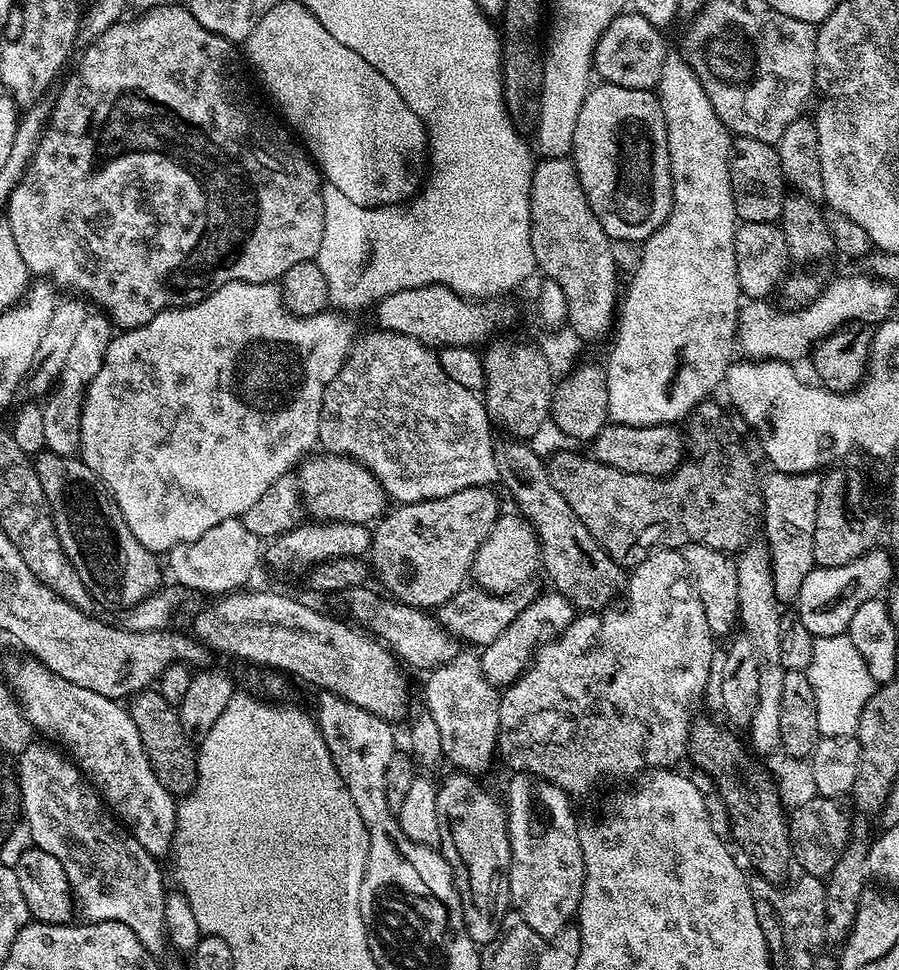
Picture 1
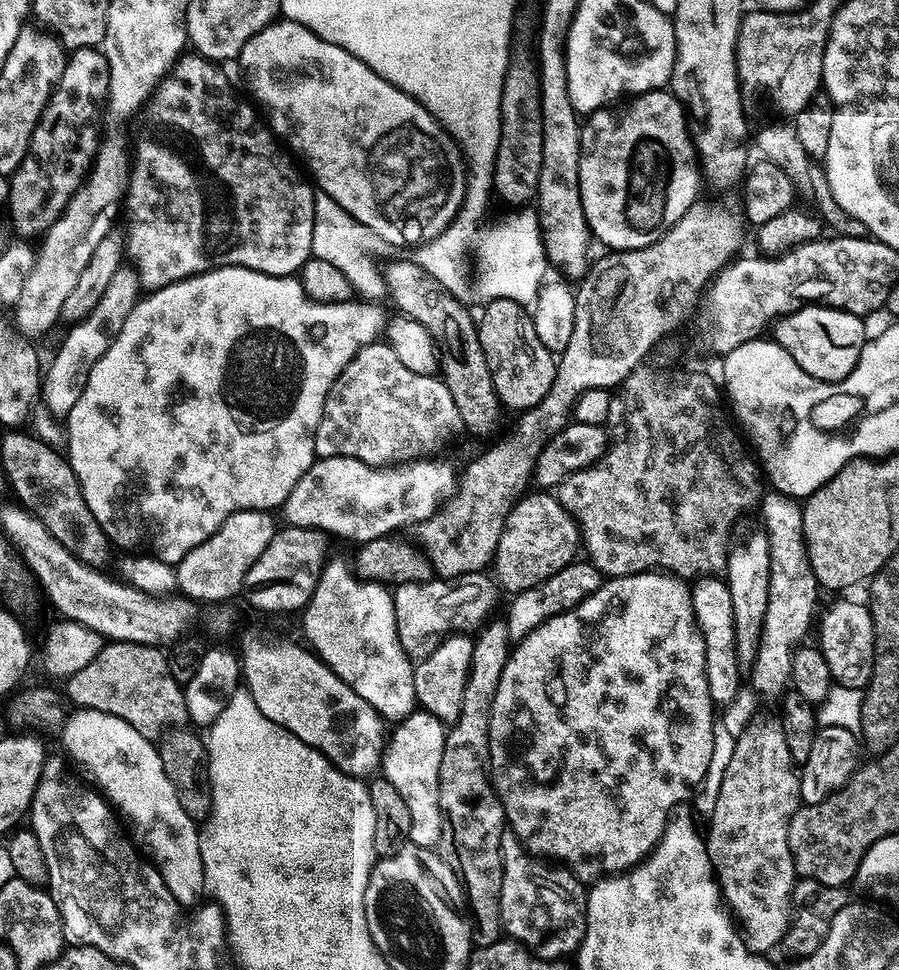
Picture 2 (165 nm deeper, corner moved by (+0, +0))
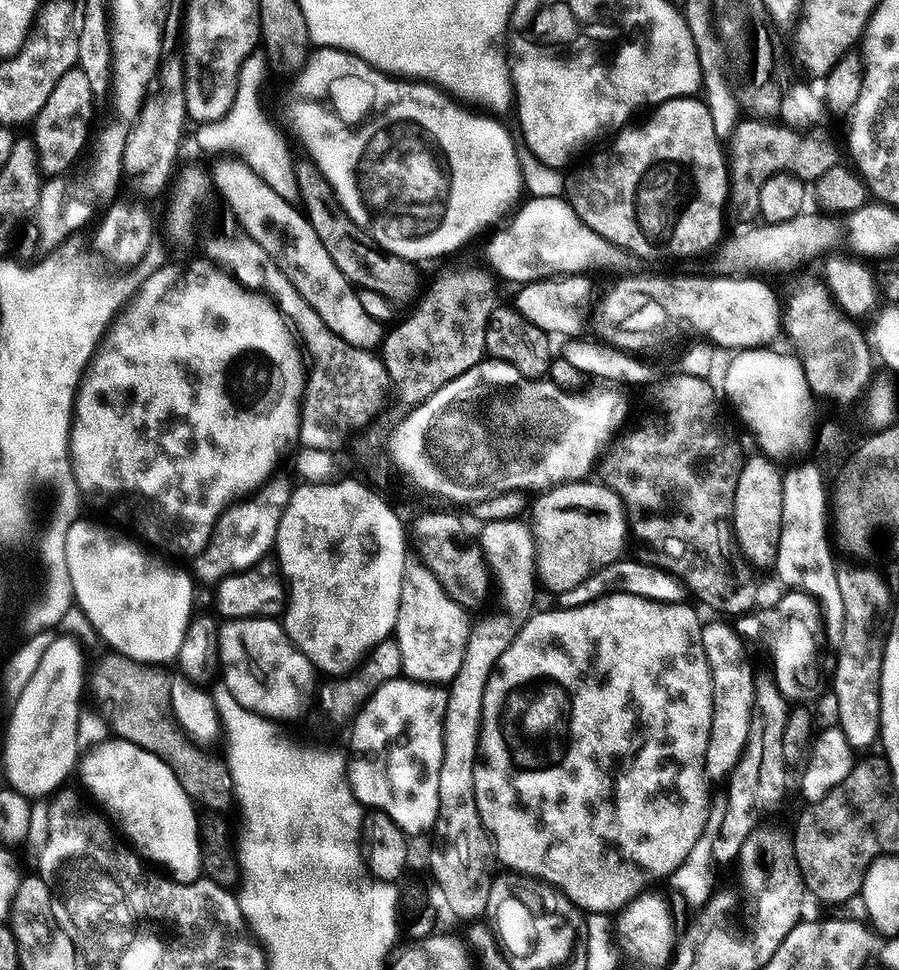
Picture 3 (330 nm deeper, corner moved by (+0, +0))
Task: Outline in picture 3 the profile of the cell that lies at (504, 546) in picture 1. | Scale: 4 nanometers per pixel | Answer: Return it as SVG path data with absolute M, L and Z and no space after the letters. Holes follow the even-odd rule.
M565 482L541 491L540 497L530 504L530 527L536 543L536 575L539 583L544 584L553 594L566 590L574 590L578 582L590 578L595 571L621 559L625 555L624 539L629 539L628 514L624 511L624 503L614 490L610 490L603 482Z

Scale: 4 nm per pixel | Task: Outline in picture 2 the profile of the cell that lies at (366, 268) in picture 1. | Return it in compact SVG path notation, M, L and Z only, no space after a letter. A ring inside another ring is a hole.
M314 191L314 238L312 239L312 256L322 262L331 262L338 266L346 278L350 278L353 289L360 292L365 301L380 302L385 299L386 289L381 271L372 262L372 256L368 253L368 239L370 233L367 228L363 228L354 217L342 210L330 194Z

